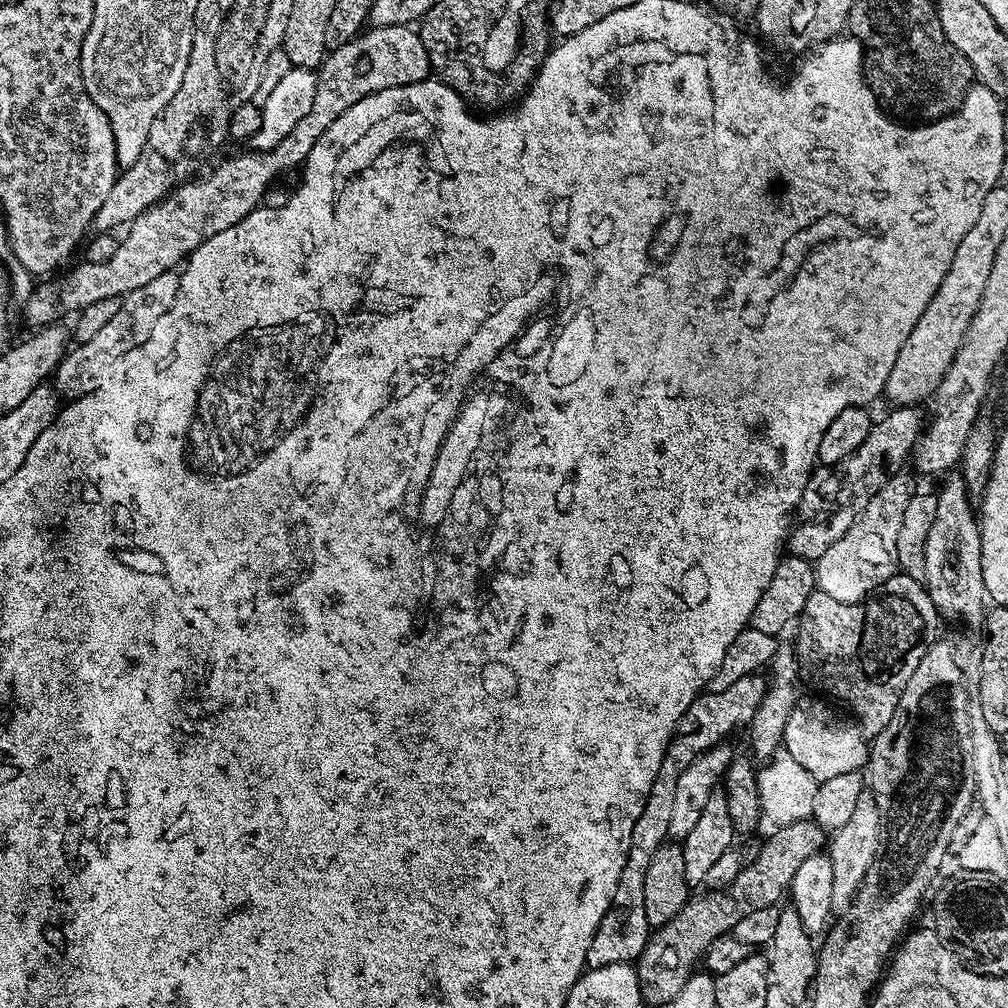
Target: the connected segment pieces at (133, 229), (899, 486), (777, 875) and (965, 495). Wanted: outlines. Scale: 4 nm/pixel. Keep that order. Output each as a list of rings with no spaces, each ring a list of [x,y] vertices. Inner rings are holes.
[[[395,24],[382,28],[369,27],[360,32],[352,41],[325,55],[324,63],[318,69],[310,111],[298,120],[298,126],[294,126],[294,130],[290,130],[278,146],[268,152],[247,150],[241,156],[232,156],[209,176],[201,180],[191,179],[177,187],[160,203],[132,221],[127,229],[128,240],[121,242],[112,261],[100,260],[95,264],[88,260],[70,269],[61,280],[52,280],[49,284],[37,283],[22,307],[25,322],[32,330],[47,328],[49,324],[63,321],[67,312],[79,313],[81,308],[94,306],[94,302],[102,298],[123,297],[138,290],[138,286],[146,286],[146,282],[158,278],[158,274],[173,271],[181,262],[187,261],[204,240],[232,224],[242,222],[242,218],[251,214],[263,201],[260,199],[271,186],[272,179],[291,168],[299,169],[310,150],[314,150],[318,138],[322,138],[322,134],[326,134],[326,130],[330,130],[330,126],[334,126],[334,122],[338,122],[338,118],[342,118],[354,102],[362,102],[362,98],[382,90],[423,84],[429,76],[426,46],[415,27]]]
[[[901,470],[892,476],[886,482],[886,486],[878,490],[874,498],[870,498],[870,506],[862,510],[854,526],[850,526],[850,530],[846,530],[846,534],[842,534],[842,538],[838,538],[838,542],[834,542],[834,546],[830,546],[830,550],[826,550],[826,554],[822,554],[822,558],[815,561],[816,586],[819,591],[830,594],[830,598],[838,598],[838,602],[853,604],[865,600],[875,588],[882,586],[882,582],[886,582],[886,578],[897,575],[898,530],[902,523],[902,514],[912,495],[918,490],[918,484],[915,484],[906,473],[907,471]]]
[[[812,818],[777,827],[775,831],[772,837],[768,836],[763,841],[758,858],[741,867],[738,878],[724,888],[704,890],[701,896],[689,895],[682,910],[649,935],[642,954],[634,962],[645,1005],[663,1006],[670,1002],[670,998],[675,998],[678,990],[682,990],[693,972],[697,971],[710,942],[719,936],[729,935],[732,928],[746,918],[746,914],[779,905],[779,900],[783,896],[785,899],[792,887],[798,866],[802,866],[806,858],[817,855],[826,844],[826,832]]]
[[[952,474],[945,480],[937,491],[938,509],[926,540],[926,574],[923,581],[928,597],[941,617],[958,620],[970,629],[979,631],[983,627],[988,606],[982,575],[984,563],[981,558],[980,525],[974,506],[970,504],[972,496],[964,477]]]

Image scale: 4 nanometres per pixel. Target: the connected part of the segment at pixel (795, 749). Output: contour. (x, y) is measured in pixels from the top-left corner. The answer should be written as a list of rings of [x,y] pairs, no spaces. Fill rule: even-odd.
[[[797,703],[789,716],[789,721],[786,722],[783,751],[790,754],[790,758],[794,758],[794,762],[798,762],[798,766],[802,766],[802,770],[806,770],[821,782],[826,779],[837,777],[838,774],[850,774],[851,772],[860,772],[868,763],[868,750],[870,747],[869,741],[866,739],[859,726],[855,724],[847,715],[839,716],[835,712],[835,707],[824,704],[804,704]]]

